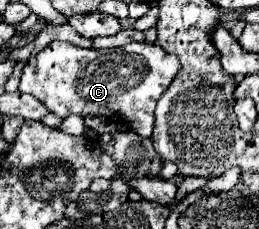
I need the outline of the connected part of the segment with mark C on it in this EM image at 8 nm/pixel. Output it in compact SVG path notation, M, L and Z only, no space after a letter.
M56 42L24 64L18 90L32 94L48 108L48 112L60 118L70 114L102 116L126 124L142 138L150 138L156 102L178 72L180 62L176 56L170 56L156 44L134 42L114 48L112 52L100 52L94 48L78 48L68 42Z

